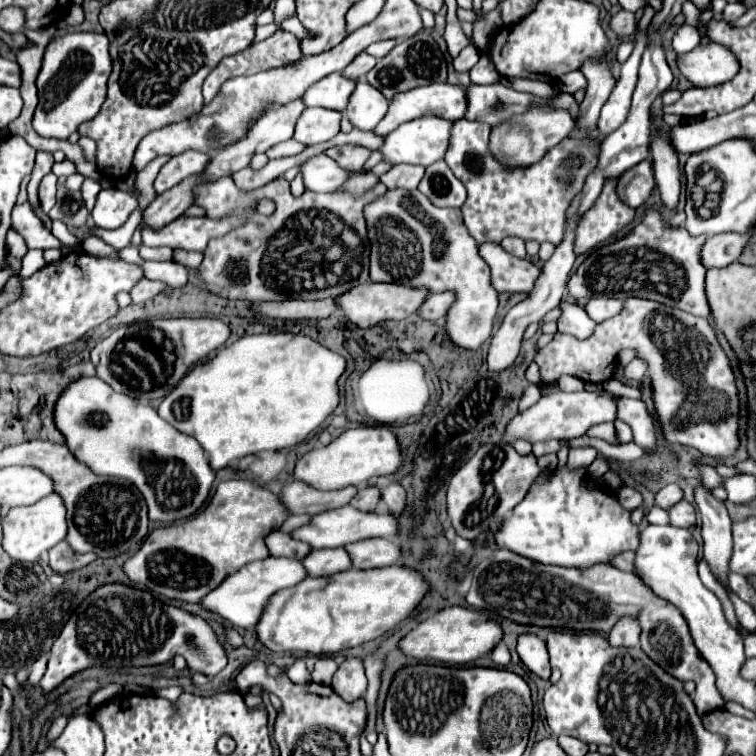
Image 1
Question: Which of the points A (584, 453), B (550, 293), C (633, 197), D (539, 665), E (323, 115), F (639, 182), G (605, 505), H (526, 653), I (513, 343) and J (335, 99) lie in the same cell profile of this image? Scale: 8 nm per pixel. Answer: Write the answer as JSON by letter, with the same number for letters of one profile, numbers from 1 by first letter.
{"A":1,"B":2,"C":3,"D":4,"E":5,"F":3,"G":6,"H":4,"I":2,"J":7}

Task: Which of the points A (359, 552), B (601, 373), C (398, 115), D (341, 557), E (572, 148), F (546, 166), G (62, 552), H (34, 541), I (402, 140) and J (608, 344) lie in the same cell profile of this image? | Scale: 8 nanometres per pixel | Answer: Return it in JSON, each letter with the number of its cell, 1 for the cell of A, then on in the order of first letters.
{"A":1,"B":2,"C":3,"D":4,"E":5,"F":5,"G":6,"H":7,"I":8,"J":2}

